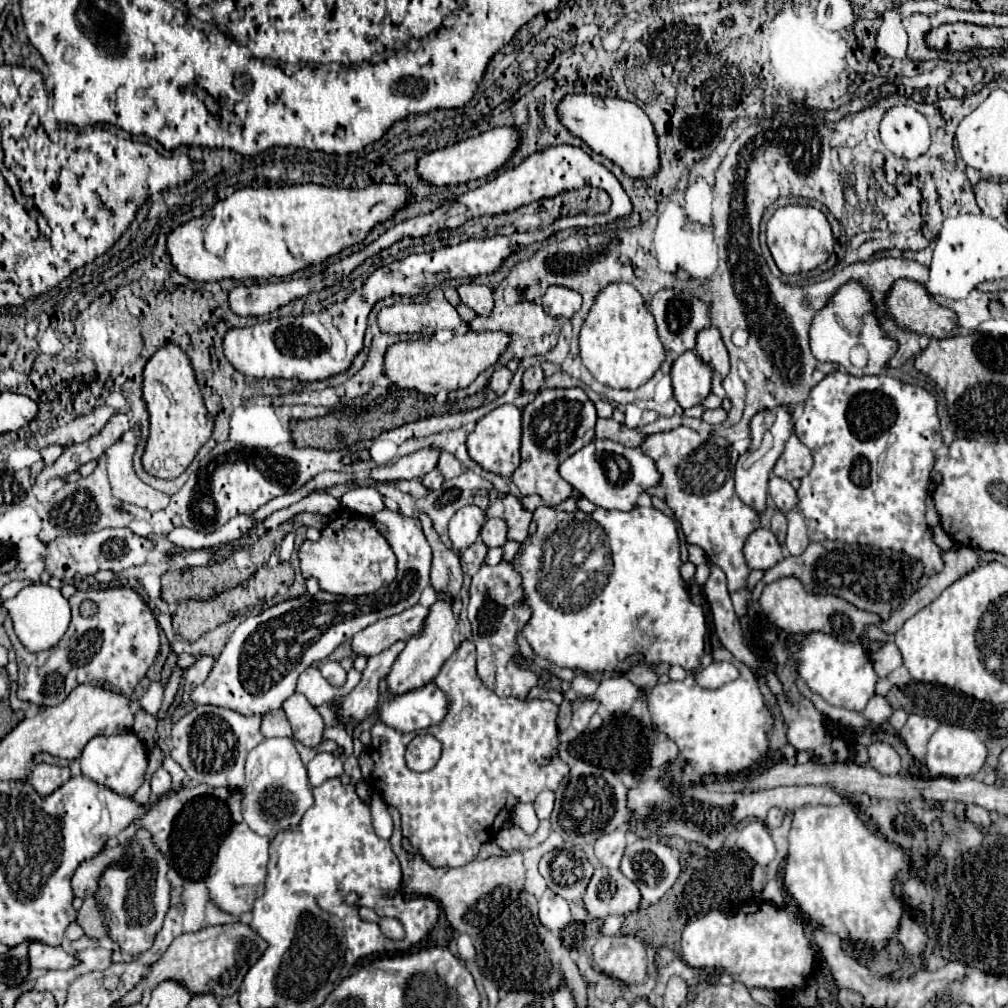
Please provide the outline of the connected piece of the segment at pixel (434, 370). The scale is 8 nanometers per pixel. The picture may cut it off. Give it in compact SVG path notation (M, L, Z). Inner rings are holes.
M467 332L453 334L447 342L407 340L393 344L385 354L385 376L393 382L393 388L419 390L435 396L437 392L455 392L467 388L483 370L493 366L511 342L509 332Z

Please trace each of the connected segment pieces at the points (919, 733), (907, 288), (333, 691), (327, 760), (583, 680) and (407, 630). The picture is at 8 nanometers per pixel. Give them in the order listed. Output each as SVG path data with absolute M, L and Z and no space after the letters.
M911 714L905 722L905 726L899 730L899 736L903 738L903 742L909 748L909 754L915 760L923 760L925 752L927 752L927 742L931 738L931 734L937 730L939 722L931 716L917 716Z
M895 280L889 294L883 300L885 304L885 312L895 320L897 326L909 330L909 332L917 332L917 334L925 334L929 338L947 338L951 334L951 330L957 326L957 316L953 310L939 306L931 294L925 290L923 284L913 282L913 280Z
M309 666L301 676L299 676L299 684L297 684L297 692L305 694L307 700L315 706L319 704L327 704L331 702L333 698L337 696L345 696L349 694L361 680L361 672L351 668L349 672L349 678L347 678L347 684L341 686L341 688L333 688L321 674L321 670L317 666Z
M317 752L315 758L307 764L311 786L319 786L329 778L337 778L343 774L343 760L331 756L329 752Z
M588 674L576 676L570 684L570 688L573 690L573 692L584 696L593 695L598 686L599 683L593 680Z
M417 604L401 614L377 620L375 624L367 626L365 630L353 636L351 640L353 652L369 658L389 648L397 640L409 640L411 636L423 634L423 624L427 614L429 614L429 608Z

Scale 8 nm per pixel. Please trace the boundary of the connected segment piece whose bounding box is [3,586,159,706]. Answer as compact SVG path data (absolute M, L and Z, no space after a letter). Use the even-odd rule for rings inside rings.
M125 586L77 592L69 598L69 602L73 610L69 630L57 646L45 652L29 652L15 636L11 618L5 620L3 628L13 644L13 650L17 652L17 696L37 706L57 706L71 694L73 688L89 682L97 682L111 692L129 696L137 682L147 674L159 652L159 628L151 608L135 590ZM83 600L93 600L99 606L95 616L83 618L79 614Z

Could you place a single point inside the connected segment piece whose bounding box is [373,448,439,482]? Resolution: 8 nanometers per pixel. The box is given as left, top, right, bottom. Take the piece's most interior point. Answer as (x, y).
(416, 465)

